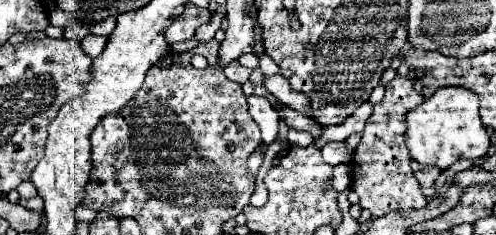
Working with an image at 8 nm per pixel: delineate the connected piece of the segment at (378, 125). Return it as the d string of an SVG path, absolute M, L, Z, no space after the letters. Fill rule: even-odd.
M395 78L395 80L391 80L385 86L385 98L379 104L373 106L373 114L369 116L369 120L365 124L363 138L361 138L359 145L355 149L355 153L359 153L358 150L365 150L363 152L365 153L365 162L355 164L351 190L355 190L359 194L359 206L367 208L373 218L385 216L385 214L389 214L389 212L393 212L397 208L405 208L407 210L407 208L423 208L423 206L427 206L427 198L423 196L419 182L415 182L415 174L413 174L411 166L409 166L411 156L409 156L409 150L407 150L405 140L403 140L403 136L405 136L405 114L409 110L413 110L419 102L423 102L423 98L413 88L411 78Z

